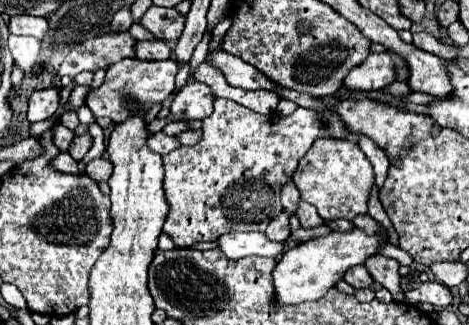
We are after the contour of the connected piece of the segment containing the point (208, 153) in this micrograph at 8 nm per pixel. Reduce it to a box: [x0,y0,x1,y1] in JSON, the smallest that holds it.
[163,62,325,248]

